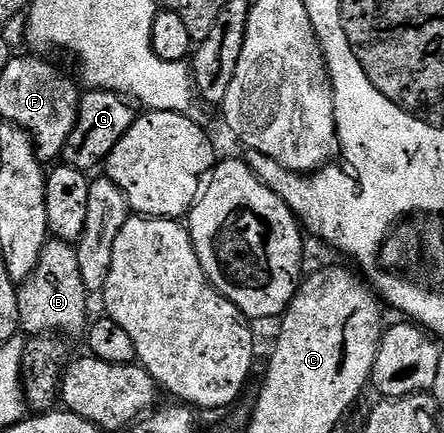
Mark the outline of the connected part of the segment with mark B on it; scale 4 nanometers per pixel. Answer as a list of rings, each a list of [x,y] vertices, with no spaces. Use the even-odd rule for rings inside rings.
[[[51,238],[41,252],[41,260],[37,260],[37,268],[18,287],[18,291],[19,325],[24,335],[82,335],[88,329],[89,292],[81,280],[81,264],[77,264],[77,252],[72,243]]]

